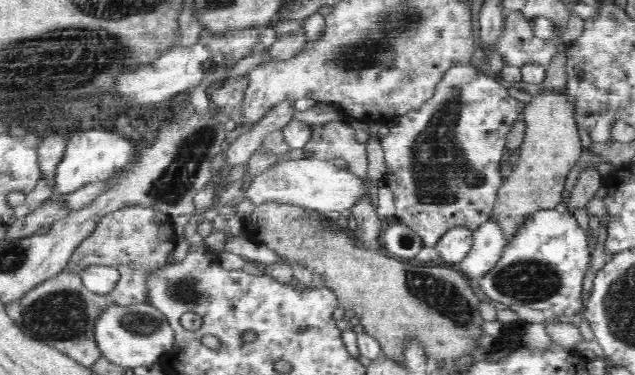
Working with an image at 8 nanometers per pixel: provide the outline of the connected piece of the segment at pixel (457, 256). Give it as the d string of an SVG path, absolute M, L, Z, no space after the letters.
M457 226L442 235L436 251L445 263L462 263L473 246L473 230Z

